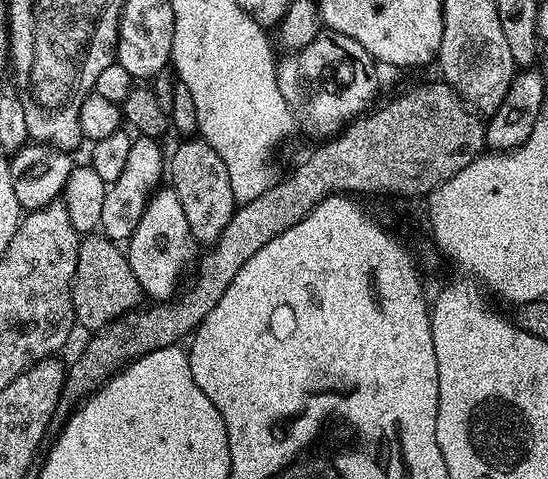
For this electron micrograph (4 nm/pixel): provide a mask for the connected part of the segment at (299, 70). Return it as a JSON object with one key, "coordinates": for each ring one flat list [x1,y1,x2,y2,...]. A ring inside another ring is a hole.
{"coordinates":[[328,30,322,33,322,36,315,37,310,44,308,41,292,54,285,54,289,56,277,60,279,90,291,110,294,121,303,131,310,132,313,136,321,136,317,138,328,137,331,128,341,130,346,124,358,119,370,107,368,104,372,102,373,95,377,92,378,65,373,57,367,54,367,50,363,50,363,46,359,46,359,42,355,42,350,36]]}

